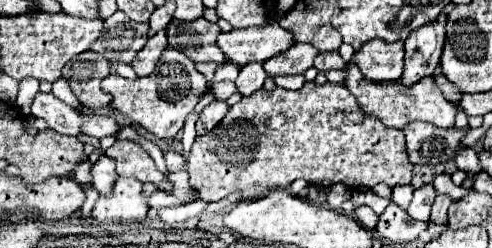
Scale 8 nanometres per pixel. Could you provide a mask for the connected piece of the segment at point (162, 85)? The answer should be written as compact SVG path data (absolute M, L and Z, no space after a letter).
M166 48L150 76L126 80L118 74L110 74L102 80L102 90L112 94L112 108L124 114L130 122L140 124L156 138L174 138L184 126L184 118L194 110L200 96L208 90L208 84L188 56L174 48Z

